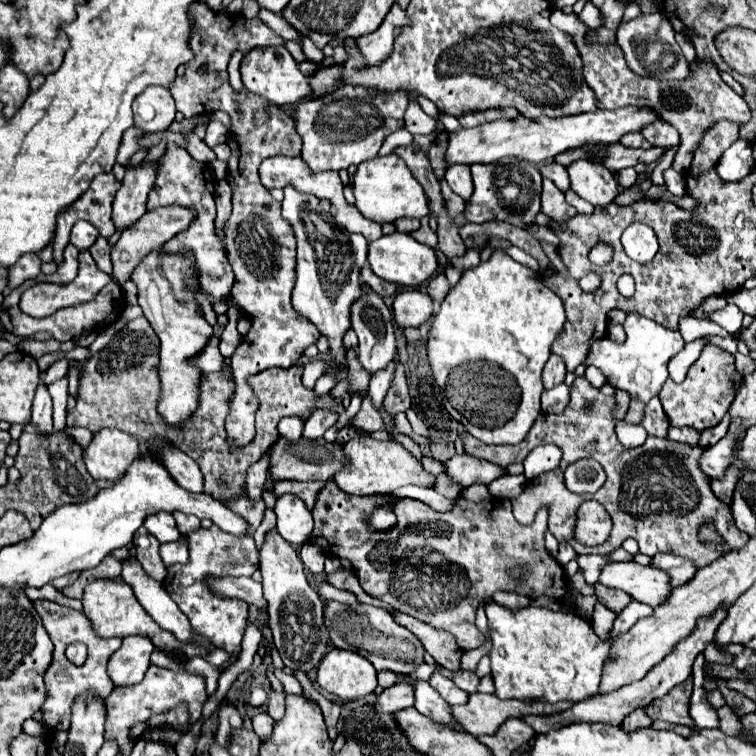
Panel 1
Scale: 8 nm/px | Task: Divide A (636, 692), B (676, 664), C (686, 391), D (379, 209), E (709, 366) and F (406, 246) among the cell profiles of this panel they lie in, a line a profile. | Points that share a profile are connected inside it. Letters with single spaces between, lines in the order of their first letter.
A B
C E
D
F

